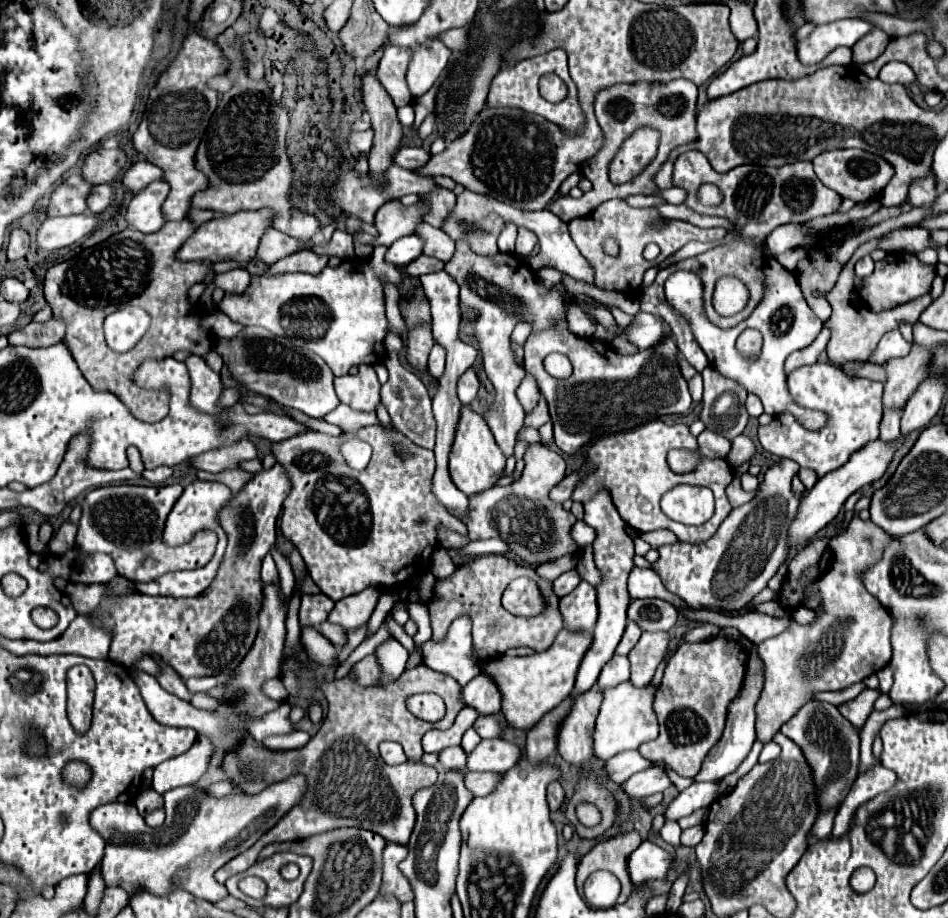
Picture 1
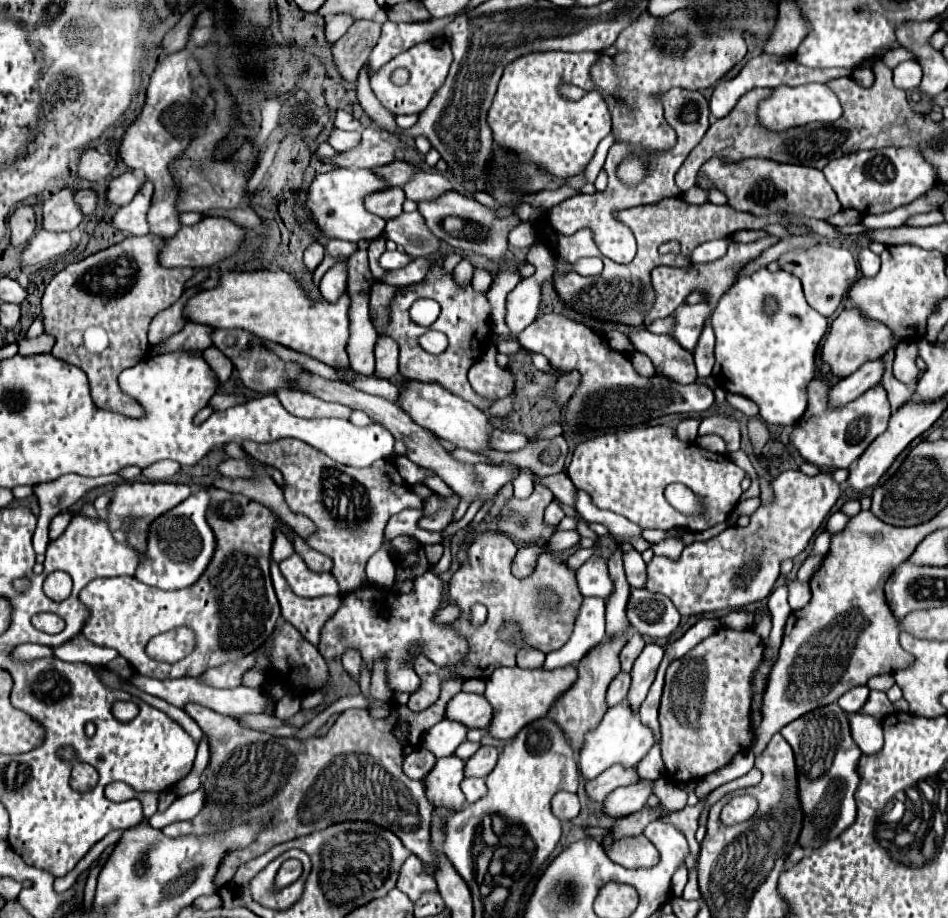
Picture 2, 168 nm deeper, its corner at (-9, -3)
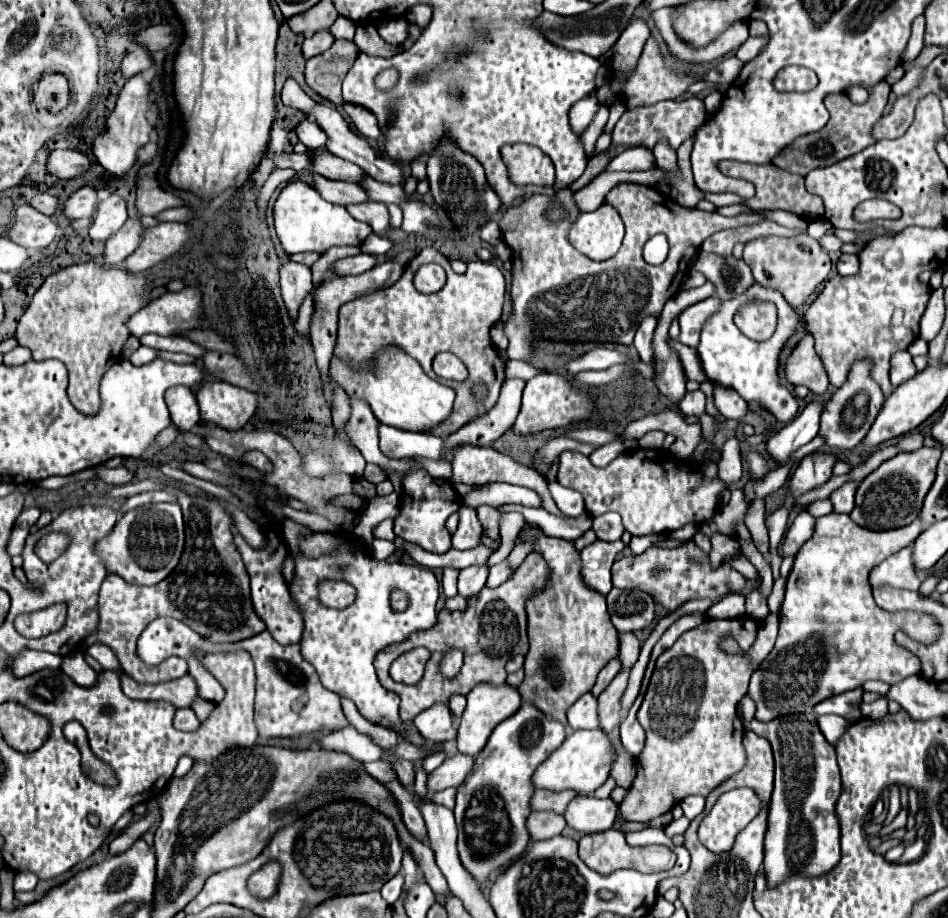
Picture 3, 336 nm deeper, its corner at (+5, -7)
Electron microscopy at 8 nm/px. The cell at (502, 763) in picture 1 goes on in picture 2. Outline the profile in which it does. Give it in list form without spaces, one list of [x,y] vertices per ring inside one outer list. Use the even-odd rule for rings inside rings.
[[[480,747],[476,755],[466,761],[466,777],[488,777],[500,757],[498,747]]]

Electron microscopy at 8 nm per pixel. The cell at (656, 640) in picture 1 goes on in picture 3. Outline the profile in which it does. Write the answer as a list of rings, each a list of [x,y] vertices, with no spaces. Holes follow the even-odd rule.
[[[620,671],[614,681],[608,685],[608,689],[602,691],[602,695],[598,697],[598,721],[600,721],[600,729],[610,735],[614,729],[618,729],[620,725],[620,697],[628,685],[628,675],[630,671]]]

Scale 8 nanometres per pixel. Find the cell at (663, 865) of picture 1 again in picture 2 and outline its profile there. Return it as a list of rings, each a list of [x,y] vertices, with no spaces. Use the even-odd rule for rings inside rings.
[[[644,835],[614,843],[606,855],[626,869],[648,869],[660,861],[658,849]]]

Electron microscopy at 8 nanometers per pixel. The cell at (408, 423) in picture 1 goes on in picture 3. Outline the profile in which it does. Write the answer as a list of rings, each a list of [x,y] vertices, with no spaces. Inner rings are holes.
[[[460,447],[456,453],[454,453],[454,461],[452,461],[452,477],[450,477],[452,483],[468,483],[468,485],[484,485],[484,483],[492,483],[492,481],[506,481],[506,483],[512,483],[512,485],[522,485],[522,487],[528,487],[532,491],[536,491],[542,499],[542,507],[554,515],[562,515],[560,509],[556,507],[550,491],[548,491],[548,483],[546,479],[542,479],[540,473],[536,473],[534,469],[528,469],[528,467],[522,467],[518,465],[512,457],[496,451],[496,449],[482,449],[482,447]]]

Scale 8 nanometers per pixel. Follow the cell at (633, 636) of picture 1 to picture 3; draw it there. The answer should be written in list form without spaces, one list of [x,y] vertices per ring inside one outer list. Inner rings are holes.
[[[612,659],[600,673],[598,673],[598,679],[596,679],[596,683],[594,683],[594,687],[592,687],[592,695],[600,695],[608,685],[610,685],[610,681],[618,675],[618,671],[620,671],[620,663],[618,663],[618,659]]]

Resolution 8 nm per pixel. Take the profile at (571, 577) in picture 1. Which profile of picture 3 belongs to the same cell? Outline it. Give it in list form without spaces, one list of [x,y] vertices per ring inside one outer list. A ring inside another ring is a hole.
[[[600,539],[582,549],[582,575],[584,575],[584,581],[592,589],[600,591],[602,595],[608,595],[608,591],[612,589],[610,569],[612,569],[612,563],[616,561],[616,555],[622,549],[624,549],[622,541],[606,543],[606,541],[600,541]]]

